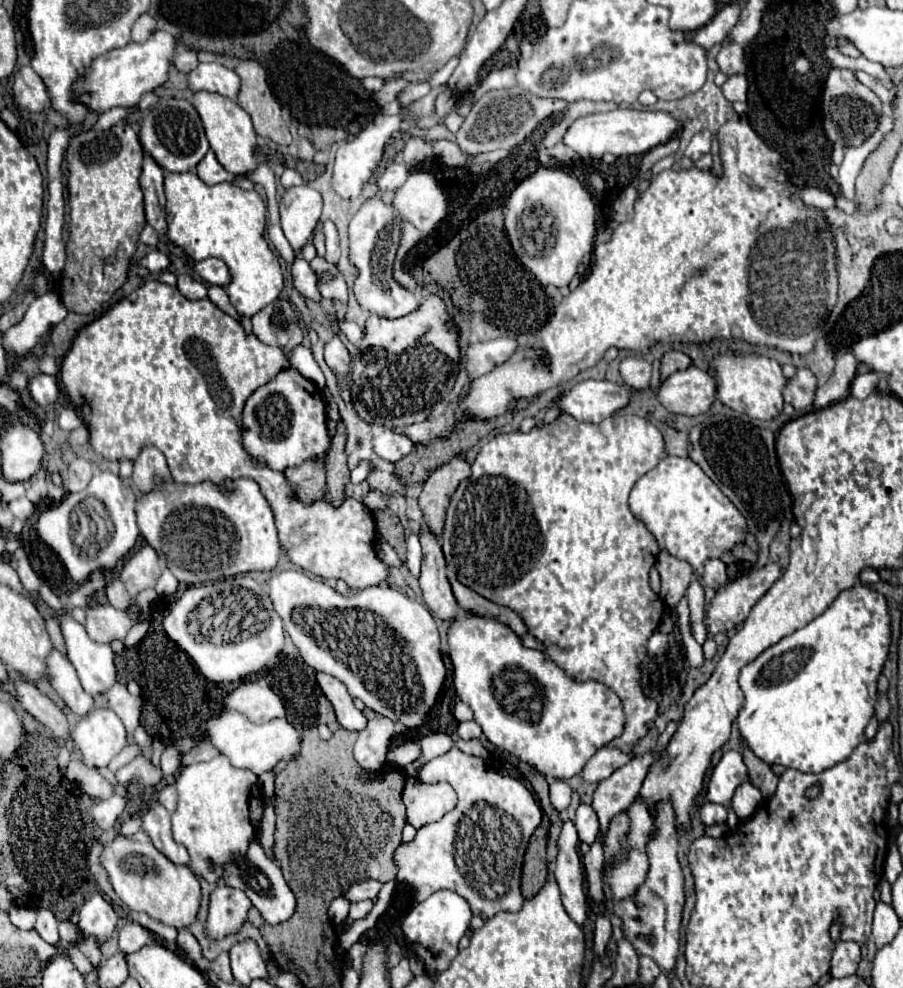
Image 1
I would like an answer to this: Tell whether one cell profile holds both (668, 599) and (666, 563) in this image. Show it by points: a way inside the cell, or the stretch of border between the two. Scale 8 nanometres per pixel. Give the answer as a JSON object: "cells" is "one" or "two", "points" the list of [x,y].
{"cells":"one","points":[[672,592],[666,574]]}

